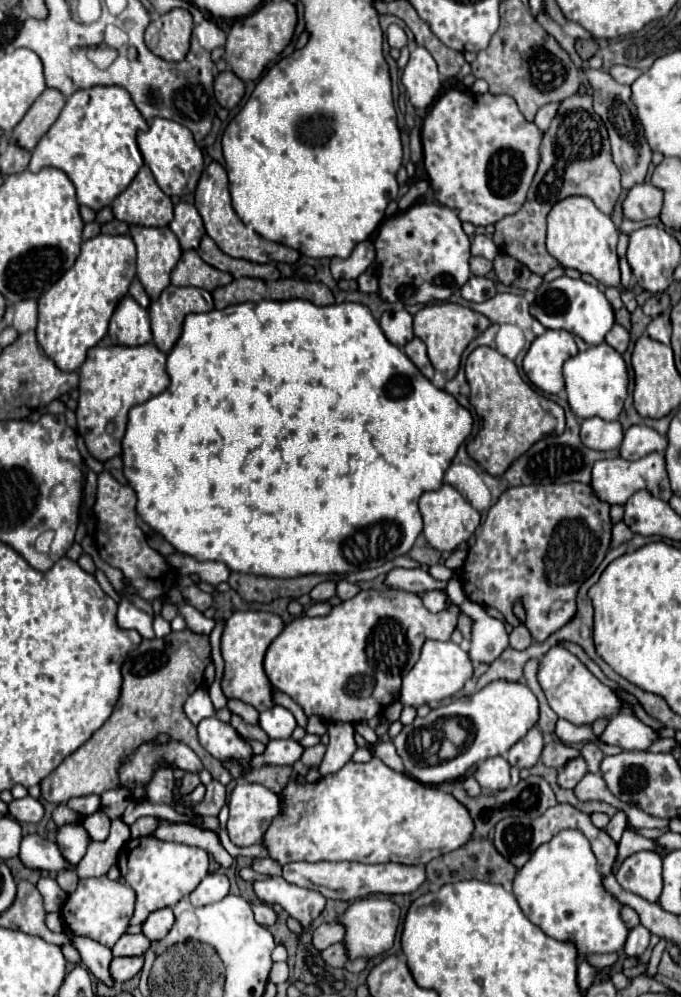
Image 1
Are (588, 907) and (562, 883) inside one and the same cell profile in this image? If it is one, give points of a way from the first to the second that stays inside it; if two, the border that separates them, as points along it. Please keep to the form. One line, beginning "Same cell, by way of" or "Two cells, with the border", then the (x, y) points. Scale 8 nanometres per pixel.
Same cell, by way of (575, 897)

